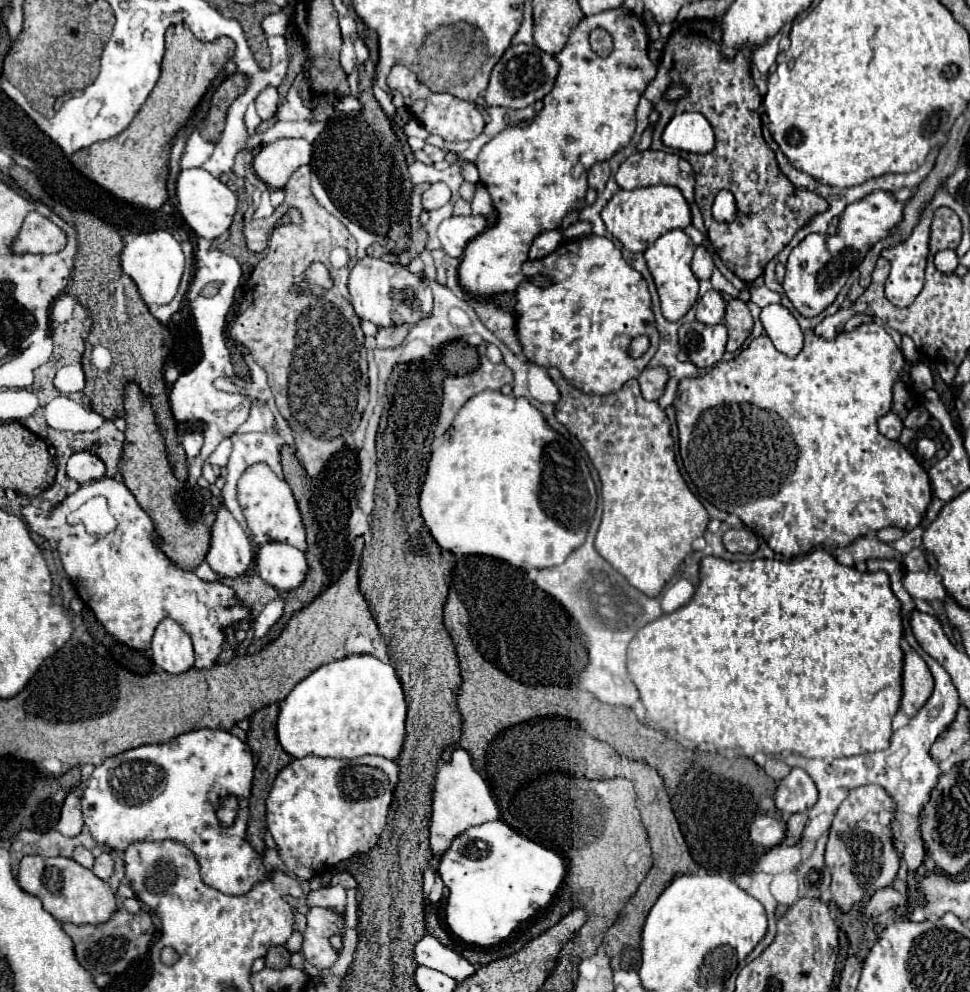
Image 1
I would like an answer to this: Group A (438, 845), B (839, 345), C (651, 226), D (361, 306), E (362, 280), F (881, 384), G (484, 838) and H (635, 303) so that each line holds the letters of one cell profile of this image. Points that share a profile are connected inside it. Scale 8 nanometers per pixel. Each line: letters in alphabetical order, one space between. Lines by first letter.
A
B F
C
D E
G
H

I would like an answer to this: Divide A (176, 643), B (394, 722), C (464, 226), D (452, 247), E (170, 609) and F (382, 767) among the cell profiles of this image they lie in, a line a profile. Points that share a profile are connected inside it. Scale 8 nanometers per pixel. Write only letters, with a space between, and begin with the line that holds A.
A
B
C D
E
F

